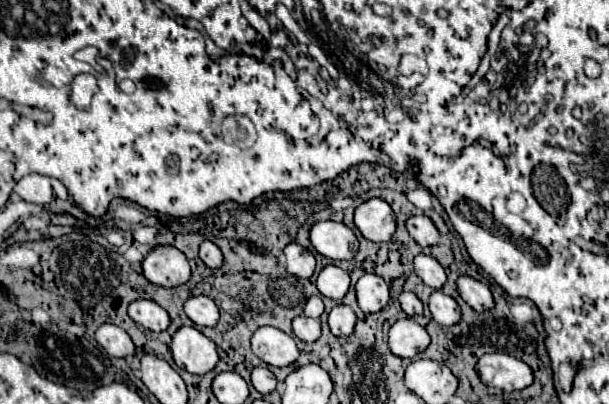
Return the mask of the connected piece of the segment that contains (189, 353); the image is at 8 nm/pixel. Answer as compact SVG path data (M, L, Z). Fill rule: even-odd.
M182 325L170 341L174 363L188 373L208 373L218 363L216 345L194 327Z

